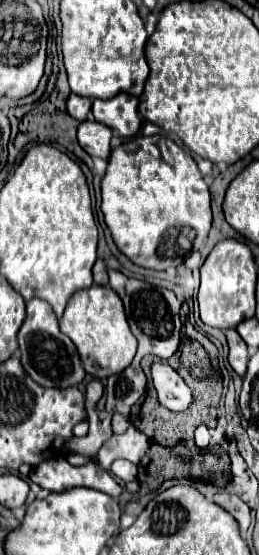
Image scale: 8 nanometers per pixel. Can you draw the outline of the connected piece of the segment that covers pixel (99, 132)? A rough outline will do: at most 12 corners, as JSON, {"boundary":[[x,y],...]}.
{"boundary":[[96,120],[78,126],[78,144],[106,160],[112,130]]}

